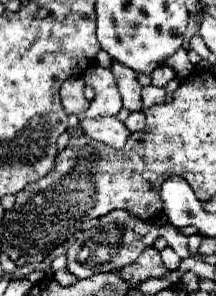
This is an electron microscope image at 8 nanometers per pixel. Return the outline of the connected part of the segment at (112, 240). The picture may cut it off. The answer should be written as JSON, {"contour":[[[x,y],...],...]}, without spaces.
{"contour":[[[118,209],[118,211],[110,211],[108,215],[100,217],[98,227],[84,231],[74,245],[70,245],[68,249],[68,265],[66,269],[76,275],[78,279],[88,279],[90,275],[96,273],[106,273],[106,271],[118,271],[124,265],[134,263],[134,259],[138,259],[138,255],[150,247],[158,237],[164,237],[168,241],[170,247],[174,247],[174,251],[178,253],[180,259],[186,259],[190,255],[188,251],[188,237],[180,235],[170,223],[162,225],[162,227],[154,227],[152,223],[144,221],[144,219],[136,219],[134,215]]]}

